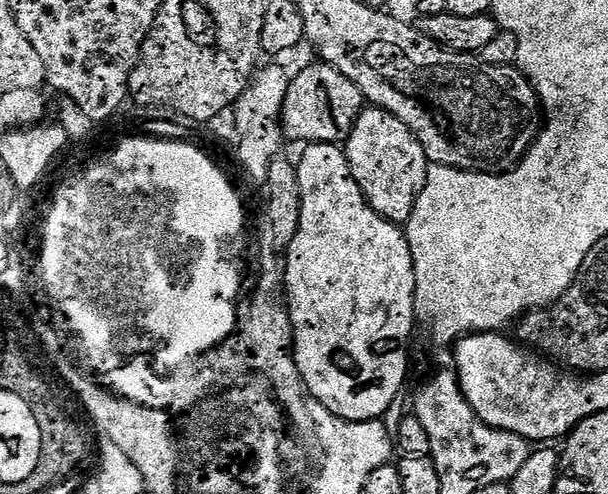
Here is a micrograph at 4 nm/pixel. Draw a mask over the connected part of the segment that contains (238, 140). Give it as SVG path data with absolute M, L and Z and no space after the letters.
M274 63L267 68L260 68L252 78L245 92L239 96L233 106L235 121L235 147L237 159L244 171L259 183L266 182L269 167L278 156L277 149L283 144L282 126L279 123L280 112L283 110L285 95L290 82L285 80L282 70Z

